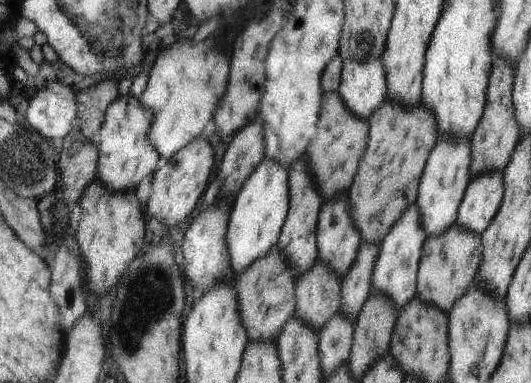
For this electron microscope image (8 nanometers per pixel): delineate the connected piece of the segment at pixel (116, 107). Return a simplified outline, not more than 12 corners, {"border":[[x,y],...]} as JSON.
{"border":[[132,91],[110,106],[99,180],[134,191],[163,164],[154,111]]}

